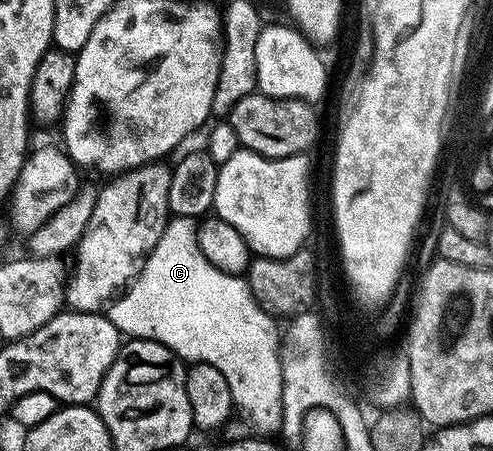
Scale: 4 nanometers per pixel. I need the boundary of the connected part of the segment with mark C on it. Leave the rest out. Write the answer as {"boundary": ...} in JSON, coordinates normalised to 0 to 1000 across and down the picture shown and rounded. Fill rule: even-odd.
{"boundary":[[[387,481],[343,488],[331,521],[323,521],[323,539],[314,539],[306,565],[294,576],[286,605],[258,645],[219,678],[221,714],[256,749],[320,756],[377,805],[410,800],[452,823],[452,840],[460,840],[460,858],[469,858],[473,896],[513,949],[507,953],[521,965],[560,962],[574,925],[572,741],[564,714],[529,687],[495,612],[454,605],[444,601],[444,592],[428,592],[428,583],[420,583],[412,557],[404,557],[400,503],[402,492]]]}

